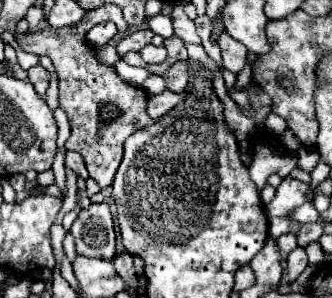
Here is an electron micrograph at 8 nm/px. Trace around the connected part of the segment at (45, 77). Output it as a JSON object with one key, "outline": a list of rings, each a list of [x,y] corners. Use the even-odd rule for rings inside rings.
{"outline":[[[35,66],[35,68],[29,68],[27,74],[29,74],[29,82],[35,86],[37,94],[45,96],[45,90],[49,86],[49,72],[43,66]]]}

